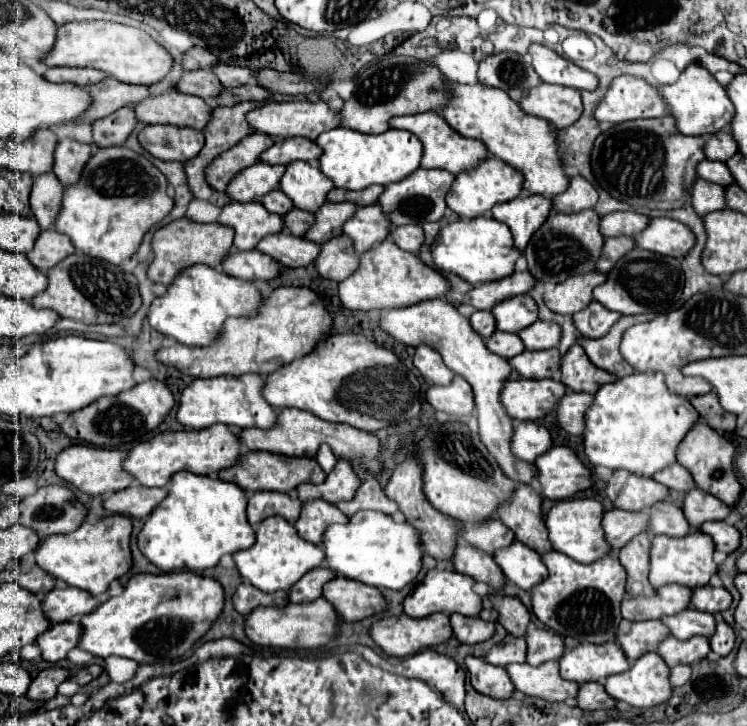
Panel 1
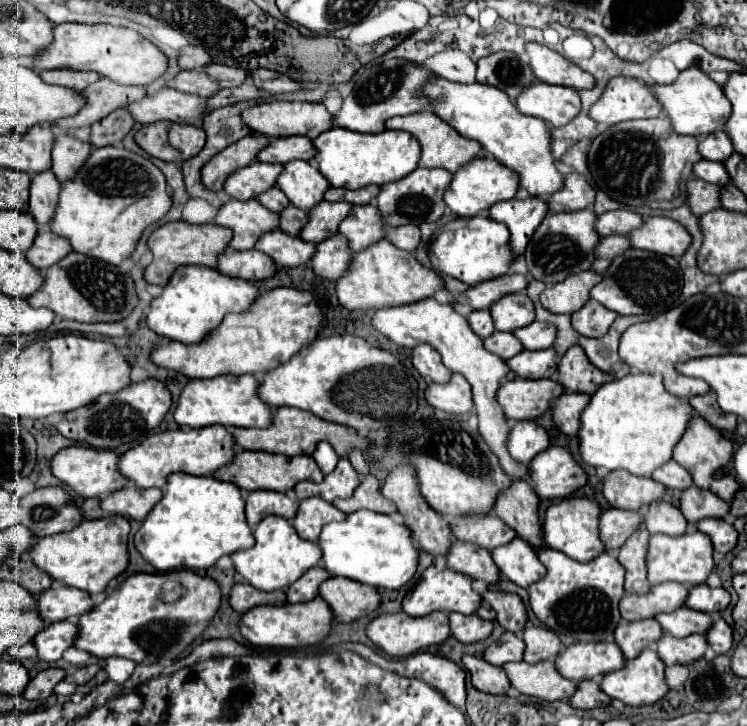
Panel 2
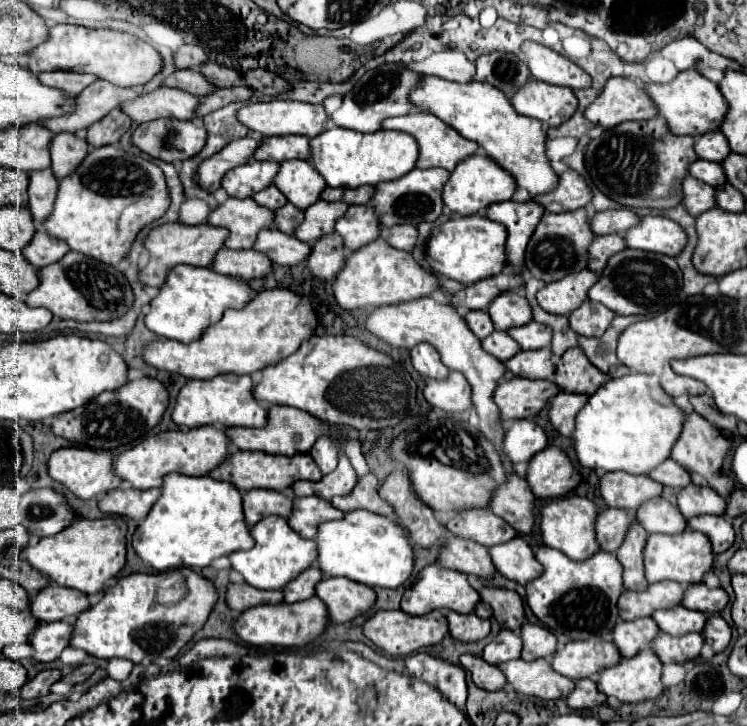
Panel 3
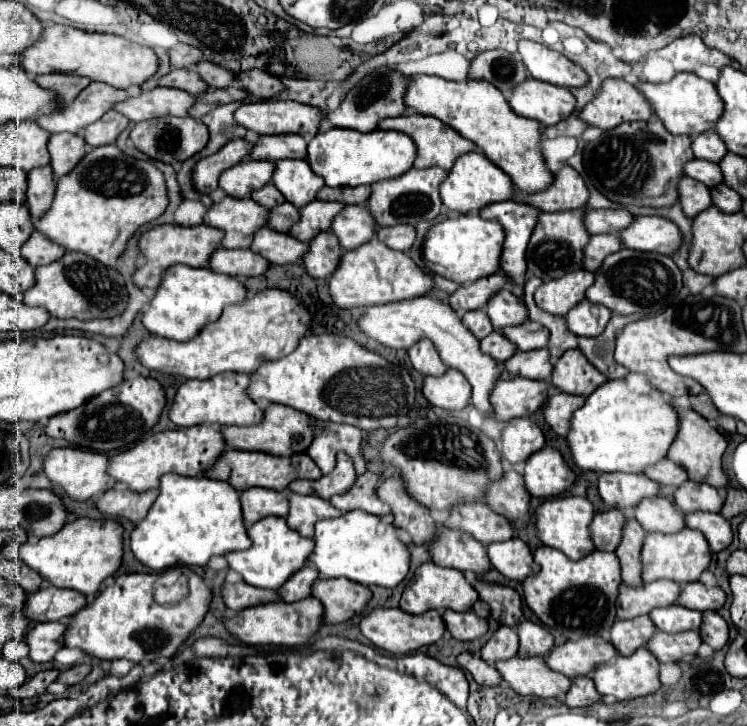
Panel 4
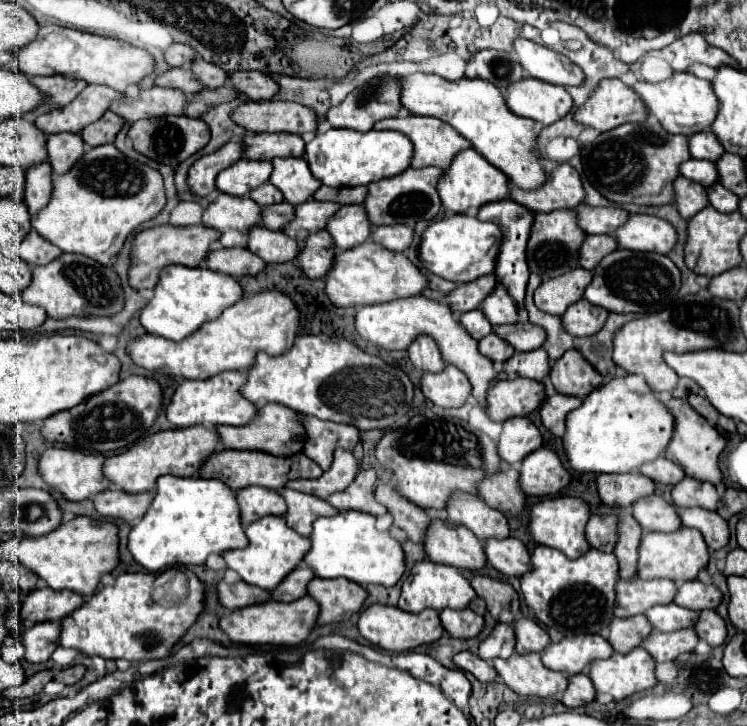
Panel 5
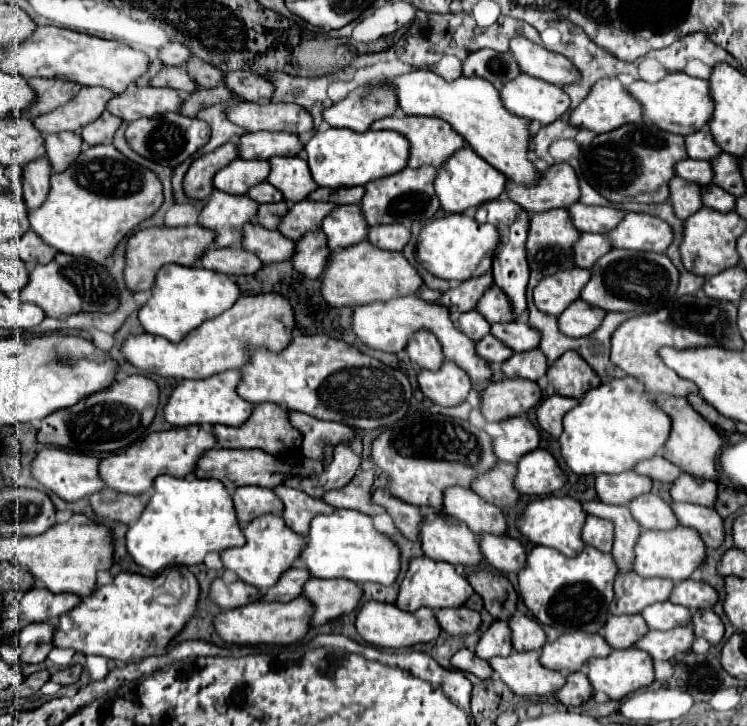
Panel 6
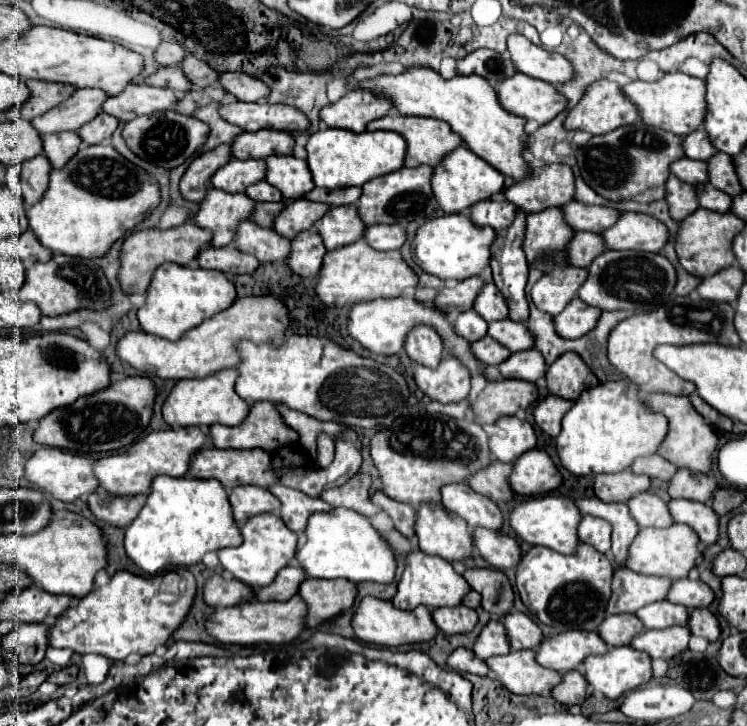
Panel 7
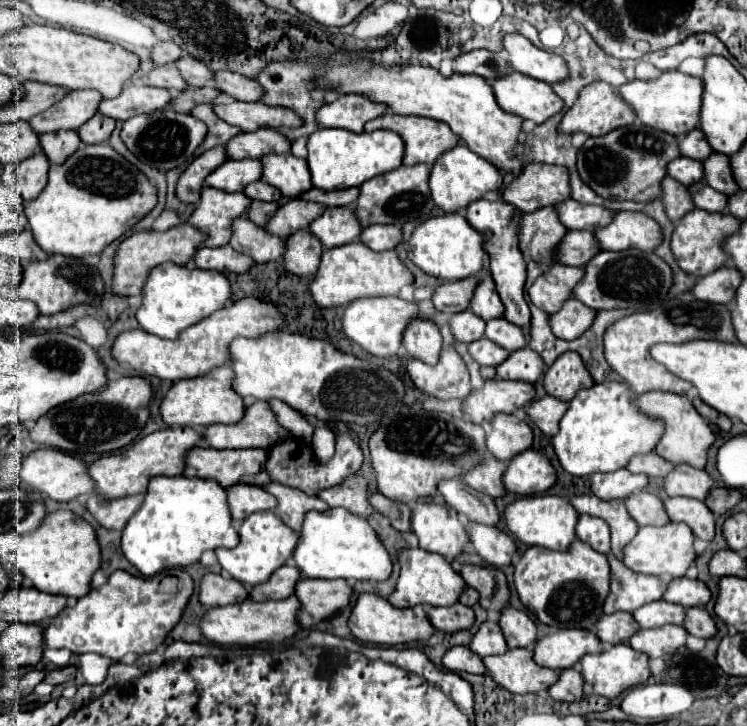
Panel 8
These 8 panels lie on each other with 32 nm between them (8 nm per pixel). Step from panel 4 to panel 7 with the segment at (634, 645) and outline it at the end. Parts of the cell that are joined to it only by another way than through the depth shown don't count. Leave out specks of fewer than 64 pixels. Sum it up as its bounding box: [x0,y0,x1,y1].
[598,614,644,646]

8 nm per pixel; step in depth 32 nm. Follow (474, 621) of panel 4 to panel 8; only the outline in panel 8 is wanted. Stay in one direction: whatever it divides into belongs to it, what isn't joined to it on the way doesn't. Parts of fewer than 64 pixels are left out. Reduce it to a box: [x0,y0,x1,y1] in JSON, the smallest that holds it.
[428,604,476,632]

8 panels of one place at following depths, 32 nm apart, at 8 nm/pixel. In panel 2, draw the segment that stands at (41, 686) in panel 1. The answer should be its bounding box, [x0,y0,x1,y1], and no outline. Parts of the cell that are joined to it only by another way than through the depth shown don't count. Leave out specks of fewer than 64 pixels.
[24,668,66,700]

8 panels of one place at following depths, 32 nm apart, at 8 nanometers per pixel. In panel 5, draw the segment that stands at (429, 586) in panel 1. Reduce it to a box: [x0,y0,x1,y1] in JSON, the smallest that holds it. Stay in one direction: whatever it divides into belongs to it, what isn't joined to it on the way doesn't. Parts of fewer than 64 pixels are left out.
[398,560,476,614]

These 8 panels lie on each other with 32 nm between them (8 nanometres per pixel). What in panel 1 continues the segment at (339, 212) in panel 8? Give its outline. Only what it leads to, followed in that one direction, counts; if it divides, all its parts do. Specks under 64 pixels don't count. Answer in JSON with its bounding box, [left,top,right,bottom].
[344,206,390,254]

